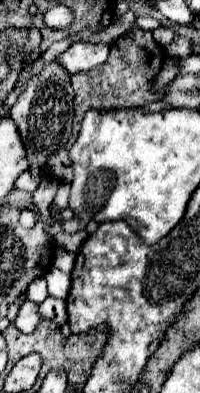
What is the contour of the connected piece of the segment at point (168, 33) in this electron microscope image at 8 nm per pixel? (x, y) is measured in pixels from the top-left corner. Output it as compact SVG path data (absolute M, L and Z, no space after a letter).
M160 26L160 28L152 30L152 36L154 36L154 40L156 40L156 42L160 42L160 46L166 46L166 44L170 44L170 42L172 42L172 38L174 38L176 34L174 34L174 30L172 30L172 28Z

